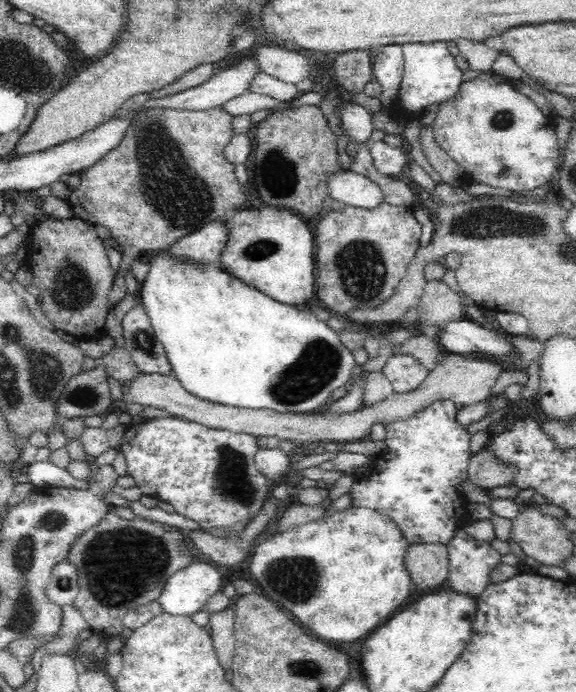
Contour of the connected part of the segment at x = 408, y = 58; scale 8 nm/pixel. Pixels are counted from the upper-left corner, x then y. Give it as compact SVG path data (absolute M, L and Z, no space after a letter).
M444 41L427 43L404 43L403 50L403 76L400 88L397 90L395 101L384 111L396 124L406 124L413 120L421 121L428 106L443 105L445 102L455 100L463 89L464 71L456 64L454 56L448 51Z

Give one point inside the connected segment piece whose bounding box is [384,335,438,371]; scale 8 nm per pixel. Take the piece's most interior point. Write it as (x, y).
(423, 347)

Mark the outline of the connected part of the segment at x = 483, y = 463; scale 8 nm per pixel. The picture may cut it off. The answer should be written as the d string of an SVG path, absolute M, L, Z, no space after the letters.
M482 449L479 453L473 454L467 466L467 478L477 486L494 488L498 484L508 484L508 469L500 468L500 465L493 461L493 458Z

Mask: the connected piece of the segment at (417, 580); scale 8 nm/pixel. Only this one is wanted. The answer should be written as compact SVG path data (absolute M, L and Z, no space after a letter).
M413 543L406 551L405 562L417 592L425 590L426 587L440 587L447 580L449 556L444 543Z

